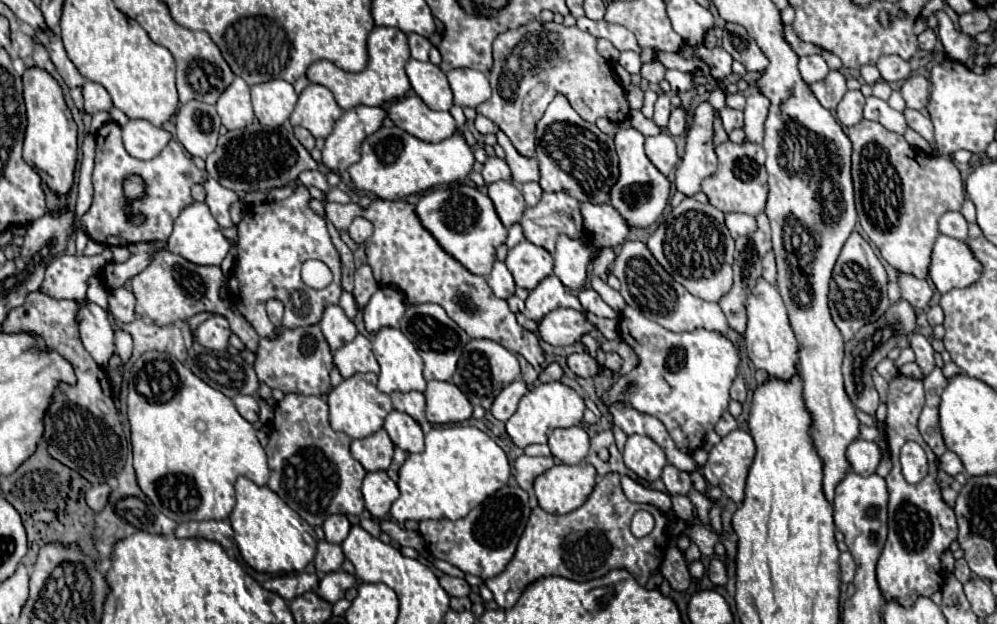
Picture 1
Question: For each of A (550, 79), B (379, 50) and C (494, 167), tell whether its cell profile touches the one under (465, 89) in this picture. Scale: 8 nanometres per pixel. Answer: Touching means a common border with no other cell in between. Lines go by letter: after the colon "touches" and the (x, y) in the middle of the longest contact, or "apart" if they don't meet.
A: touches (490, 91)
B: apart
C: apart

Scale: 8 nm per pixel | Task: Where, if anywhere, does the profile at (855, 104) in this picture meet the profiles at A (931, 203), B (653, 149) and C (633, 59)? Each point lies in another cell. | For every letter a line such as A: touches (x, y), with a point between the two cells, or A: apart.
A: touches (854, 124)
B: apart
C: apart

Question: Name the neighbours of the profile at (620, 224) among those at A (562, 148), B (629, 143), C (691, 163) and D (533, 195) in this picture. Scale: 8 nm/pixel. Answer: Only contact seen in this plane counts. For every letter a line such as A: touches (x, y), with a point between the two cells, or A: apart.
A: touches (594, 203)
B: touches (621, 215)
C: apart
D: apart

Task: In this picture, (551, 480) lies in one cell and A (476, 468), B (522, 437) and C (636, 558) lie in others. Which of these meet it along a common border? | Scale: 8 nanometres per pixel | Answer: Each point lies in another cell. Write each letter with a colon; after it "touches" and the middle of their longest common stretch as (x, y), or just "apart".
A: apart
B: apart
C: touches (572, 510)

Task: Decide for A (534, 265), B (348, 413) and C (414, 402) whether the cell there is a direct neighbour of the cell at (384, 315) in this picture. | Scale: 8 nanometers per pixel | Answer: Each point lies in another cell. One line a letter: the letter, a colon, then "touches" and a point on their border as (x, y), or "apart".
A: apart
B: apart
C: apart

